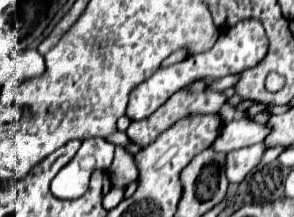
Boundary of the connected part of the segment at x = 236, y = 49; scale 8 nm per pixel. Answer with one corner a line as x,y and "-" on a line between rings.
256,19
240,21
238,25
230,27
228,31
222,31
218,41
214,43
214,47
208,49
206,53
200,53
200,55
188,57
188,59
184,59
184,61
180,61
176,65
158,69
144,83
136,85
130,91
130,101
128,101
126,115
132,121
144,119
150,113
154,113
172,93
176,93
178,89
186,87
188,83
200,79
200,77
224,77
224,75
234,75
236,71
244,71
244,69
255,67
266,56
268,45
269,41
260,21
256,21

